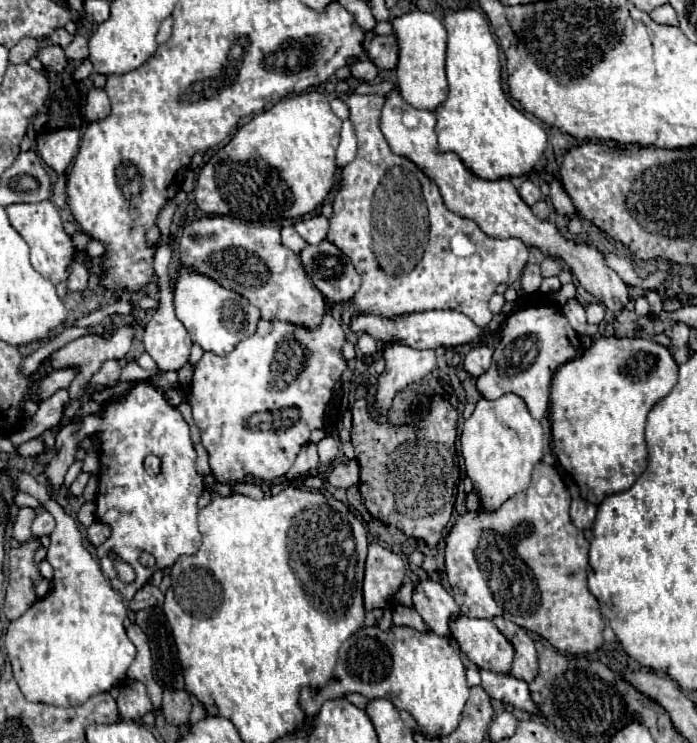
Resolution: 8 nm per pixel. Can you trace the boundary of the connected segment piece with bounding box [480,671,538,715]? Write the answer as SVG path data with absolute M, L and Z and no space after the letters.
M480 671L482 689L492 697L506 705L512 705L530 715L538 715L538 705L530 699L528 683L514 679L512 675L498 675L492 671Z

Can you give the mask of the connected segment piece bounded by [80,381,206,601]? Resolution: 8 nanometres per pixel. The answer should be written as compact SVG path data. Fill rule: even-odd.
M148 381L136 383L122 401L104 405L100 415L86 417L80 427L80 437L86 435L100 439L100 459L104 459L98 479L96 519L112 527L112 535L98 547L100 569L110 579L114 591L130 601L134 593L148 583L154 571L172 567L180 555L192 555L198 551L200 531L196 523L196 501L206 489L204 479L194 467L196 451L192 447L188 423ZM148 455L160 457L160 475L146 475L144 459ZM110 551L114 551L124 563L132 565L136 571L132 583L118 579L114 559L108 555ZM142 551L156 557L156 567L144 567L138 563Z

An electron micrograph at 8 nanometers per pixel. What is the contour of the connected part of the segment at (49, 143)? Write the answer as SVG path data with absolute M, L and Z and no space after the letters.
M76 129L42 133L36 139L36 151L58 175L68 171L74 155L78 153L78 145L80 145L80 133Z

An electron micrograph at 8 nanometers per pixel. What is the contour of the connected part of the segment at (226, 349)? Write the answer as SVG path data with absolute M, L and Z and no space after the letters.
M190 267L178 269L178 279L174 285L174 309L176 309L176 317L190 333L192 343L216 355L226 355L234 351L234 347L242 339L254 335L256 325L260 321L260 311L254 305L250 305L246 297L230 289L224 289L220 283L204 275L198 275Z

